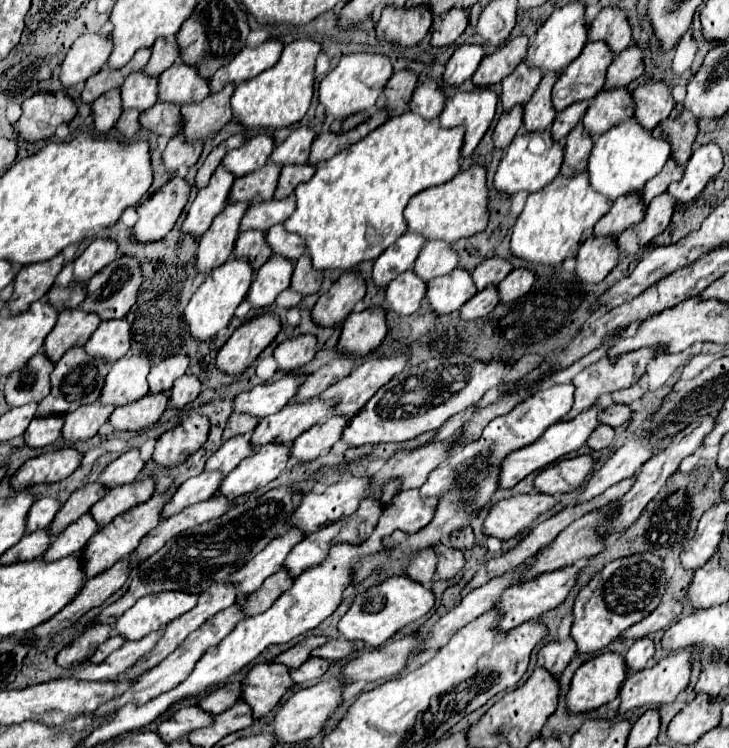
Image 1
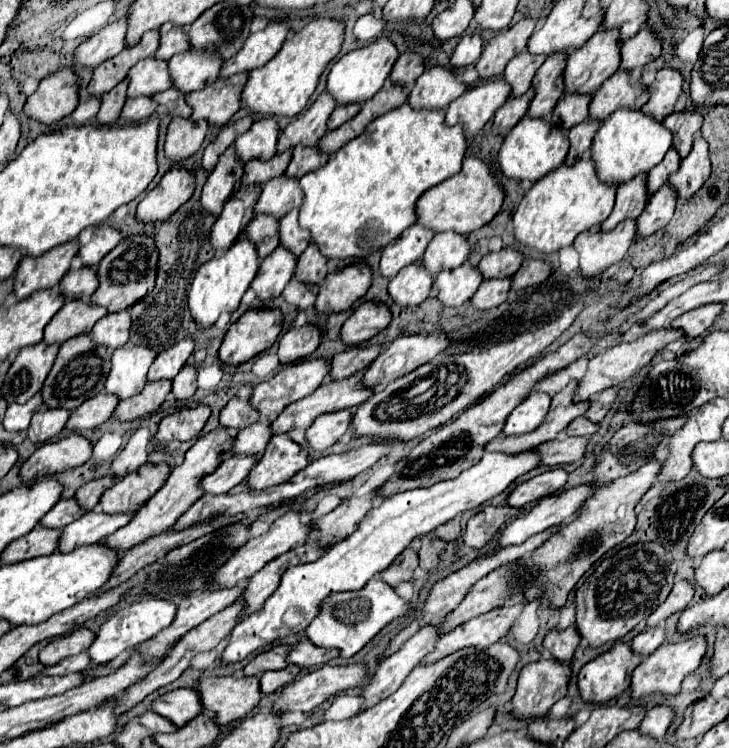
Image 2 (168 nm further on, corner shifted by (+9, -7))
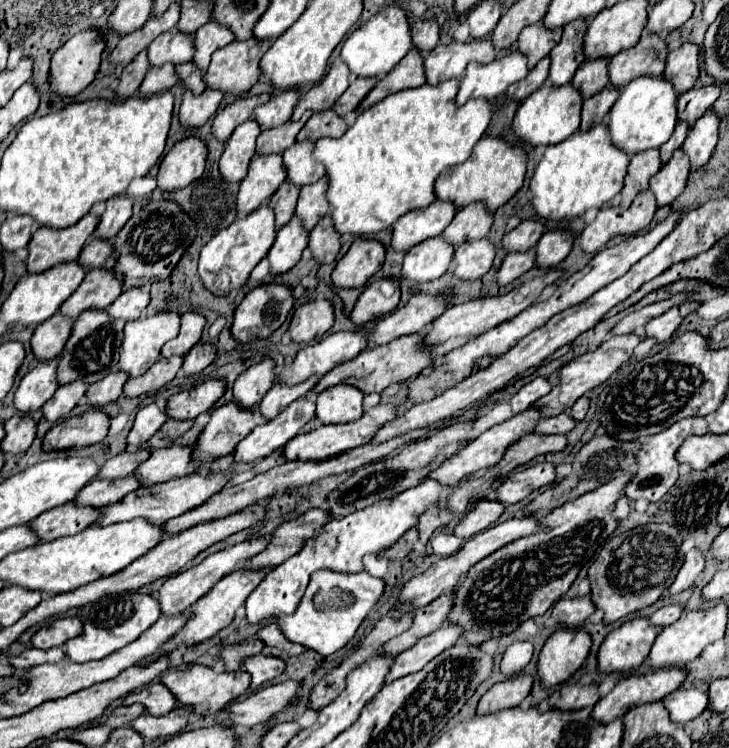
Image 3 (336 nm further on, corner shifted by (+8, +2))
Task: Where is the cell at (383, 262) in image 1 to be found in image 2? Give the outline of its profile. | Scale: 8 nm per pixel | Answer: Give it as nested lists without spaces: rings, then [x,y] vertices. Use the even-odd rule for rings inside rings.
[[[419,224],[407,228],[403,232],[403,236],[399,236],[399,240],[395,240],[393,244],[387,244],[387,248],[383,248],[381,262],[379,262],[379,274],[385,278],[393,278],[401,268],[419,260],[425,252],[427,244],[431,242],[433,234],[435,232],[431,232]]]

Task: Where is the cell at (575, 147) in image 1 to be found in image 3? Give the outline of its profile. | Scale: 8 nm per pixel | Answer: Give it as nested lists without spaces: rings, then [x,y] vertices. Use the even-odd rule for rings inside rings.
[[[608,85],[600,93],[588,97],[584,101],[584,107],[582,107],[582,125],[580,125],[580,131],[586,131],[586,129],[598,125],[604,119],[604,115],[608,115],[608,111],[612,109],[612,105],[618,99],[618,95],[620,95],[620,89]]]

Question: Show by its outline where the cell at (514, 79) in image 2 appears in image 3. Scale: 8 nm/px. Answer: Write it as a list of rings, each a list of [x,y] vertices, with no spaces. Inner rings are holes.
[[[542,21],[522,29],[518,37],[518,49],[528,57],[528,69],[532,69],[542,57],[546,57],[562,37],[562,27],[548,29]]]

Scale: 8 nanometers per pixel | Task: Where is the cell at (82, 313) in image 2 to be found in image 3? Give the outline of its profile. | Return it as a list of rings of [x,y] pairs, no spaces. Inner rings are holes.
[[[92,269],[70,299],[64,301],[60,313],[76,319],[86,309],[106,309],[122,293],[122,283],[124,279],[112,269]]]

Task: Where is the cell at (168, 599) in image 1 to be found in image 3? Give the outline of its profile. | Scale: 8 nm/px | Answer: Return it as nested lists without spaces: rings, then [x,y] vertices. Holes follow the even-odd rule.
[[[126,591],[102,597],[88,607],[88,613],[84,617],[84,635],[78,635],[76,639],[64,643],[64,655],[72,663],[88,663],[104,659],[104,655],[110,655],[112,651],[118,651],[120,647],[132,643],[132,639],[140,637],[148,627],[152,627],[152,623],[156,623],[158,617],[160,617],[160,605],[150,595]]]

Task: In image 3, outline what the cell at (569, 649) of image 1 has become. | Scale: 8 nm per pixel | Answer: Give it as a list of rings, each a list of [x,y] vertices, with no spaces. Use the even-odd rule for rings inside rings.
[[[590,595],[576,597],[576,599],[564,599],[562,597],[552,607],[552,621],[554,623],[560,623],[564,627],[576,629],[578,625],[582,625],[594,613],[594,609],[596,607],[594,607]]]

